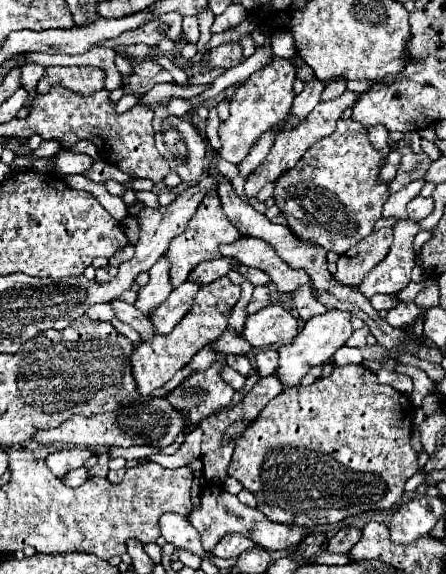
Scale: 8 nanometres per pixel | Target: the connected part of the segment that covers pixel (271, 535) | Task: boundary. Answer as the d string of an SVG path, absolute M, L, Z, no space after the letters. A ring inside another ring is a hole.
M207 483L201 491L201 505L189 513L191 525L201 533L203 549L213 551L213 547L227 535L227 533L241 533L249 537L255 545L267 549L267 551L285 551L291 545L301 543L309 533L301 525L281 525L275 521L269 521L259 509L243 505L235 495L227 493L219 483Z

